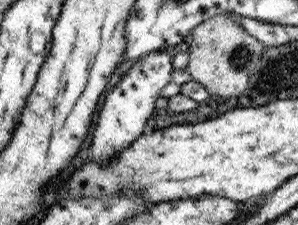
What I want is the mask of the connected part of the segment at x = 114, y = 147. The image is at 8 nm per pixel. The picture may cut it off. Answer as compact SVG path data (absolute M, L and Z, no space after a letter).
M166 51L148 53L135 60L128 71L120 77L119 81L111 86L111 91L99 111L98 123L94 129L94 136L90 144L90 157L92 161L108 161L116 153L124 151L132 145L144 131L148 119L152 117L154 103L161 96L162 89L172 82L173 56Z

